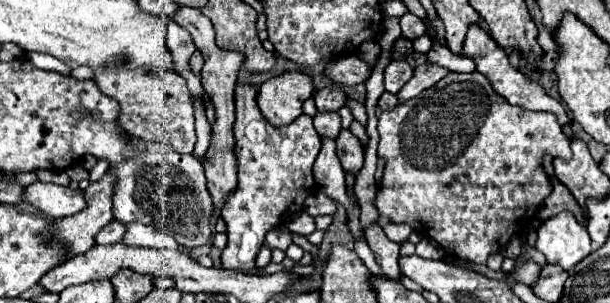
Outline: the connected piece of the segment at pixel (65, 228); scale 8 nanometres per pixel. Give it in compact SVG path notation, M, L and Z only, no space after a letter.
M107 172L103 180L99 180L99 182L95 182L95 184L89 184L89 188L83 190L83 198L85 198L87 206L85 206L81 212L73 214L73 216L63 216L63 218L59 218L59 220L53 220L51 230L45 232L45 234L53 234L53 240L55 240L55 236L57 236L57 240L59 240L59 238L65 240L65 242L63 242L63 248L61 248L61 254L59 254L59 264L65 264L67 260L71 260L71 258L75 258L75 256L85 254L87 250L91 250L93 244L95 244L95 240L93 240L95 234L97 234L105 224L109 224L109 222L113 220L113 214L111 214L113 182L115 182L113 176Z

